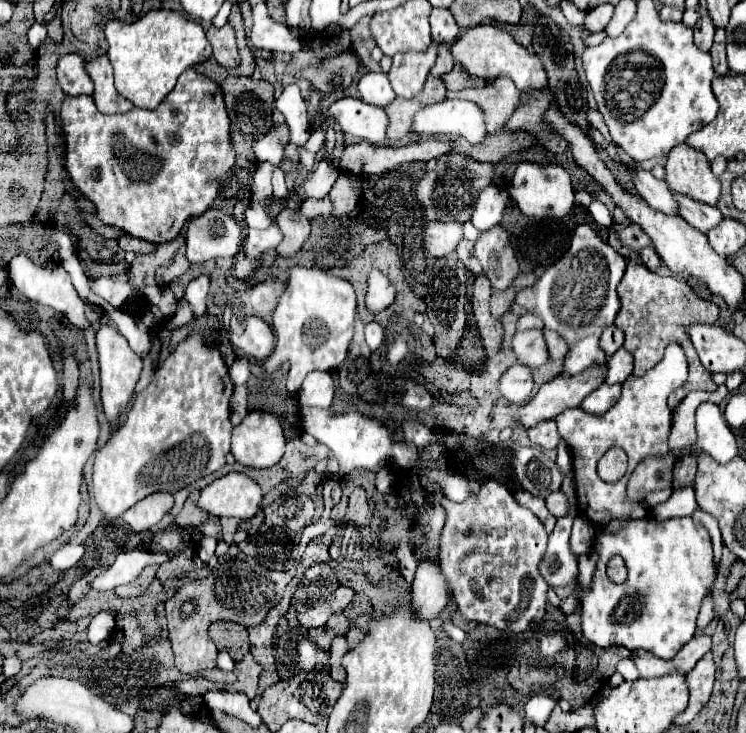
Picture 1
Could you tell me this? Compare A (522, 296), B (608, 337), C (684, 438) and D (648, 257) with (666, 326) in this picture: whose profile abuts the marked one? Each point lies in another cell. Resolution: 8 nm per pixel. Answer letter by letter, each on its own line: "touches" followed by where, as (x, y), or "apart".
A: touches (618, 292)
B: touches (622, 331)
C: touches (693, 391)
D: touches (648, 267)

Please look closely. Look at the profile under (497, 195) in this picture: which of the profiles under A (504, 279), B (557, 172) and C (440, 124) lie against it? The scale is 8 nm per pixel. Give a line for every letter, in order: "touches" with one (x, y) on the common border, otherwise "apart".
A: touches (489, 227)
B: touches (508, 192)
C: apart

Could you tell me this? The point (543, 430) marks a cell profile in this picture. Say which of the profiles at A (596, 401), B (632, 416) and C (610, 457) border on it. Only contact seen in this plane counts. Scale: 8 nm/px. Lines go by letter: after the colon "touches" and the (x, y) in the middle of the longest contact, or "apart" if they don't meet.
A: apart
B: touches (557, 428)
C: apart

